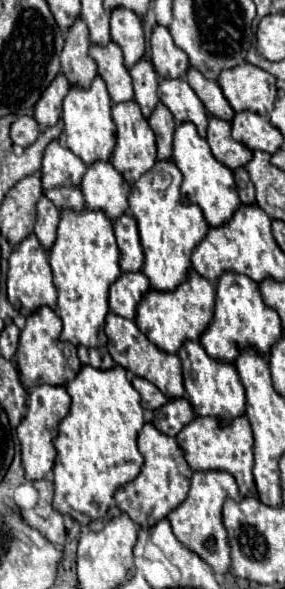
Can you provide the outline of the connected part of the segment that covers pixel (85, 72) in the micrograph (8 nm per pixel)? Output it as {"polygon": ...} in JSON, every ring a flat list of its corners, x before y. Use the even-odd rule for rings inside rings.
{"polygon":[[81,18,73,22,73,26,67,30,65,48,61,52,61,72,67,76,71,84,89,86,91,80,97,74,95,60,89,56,89,32,87,24,83,24]]}

